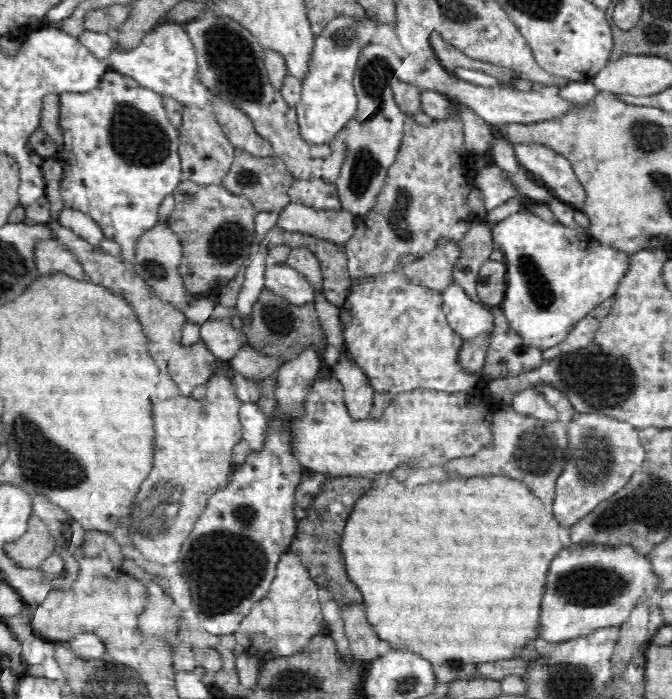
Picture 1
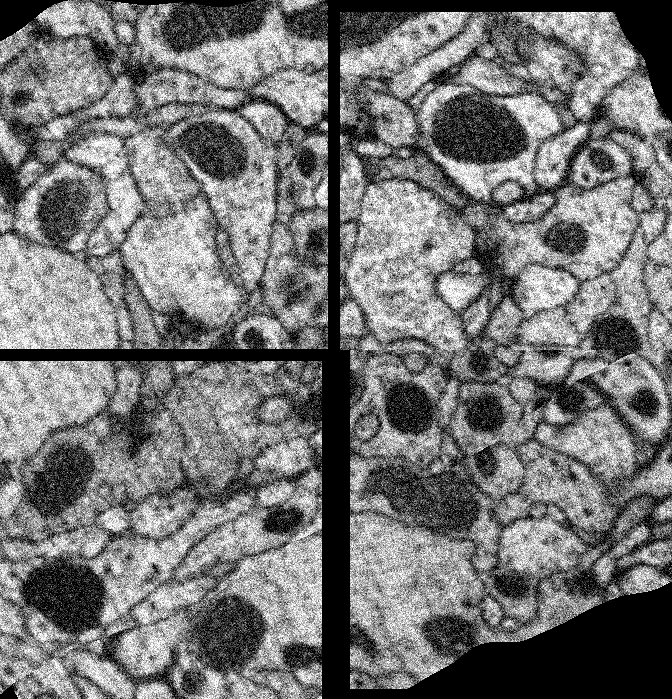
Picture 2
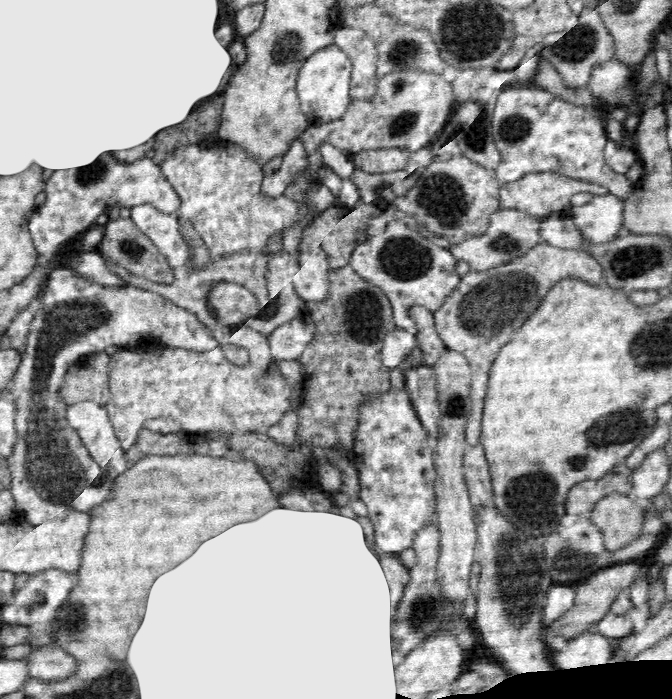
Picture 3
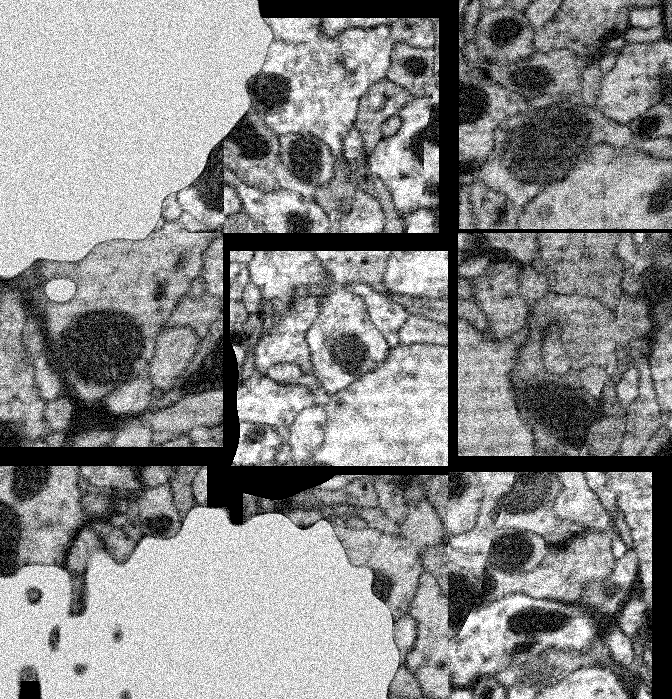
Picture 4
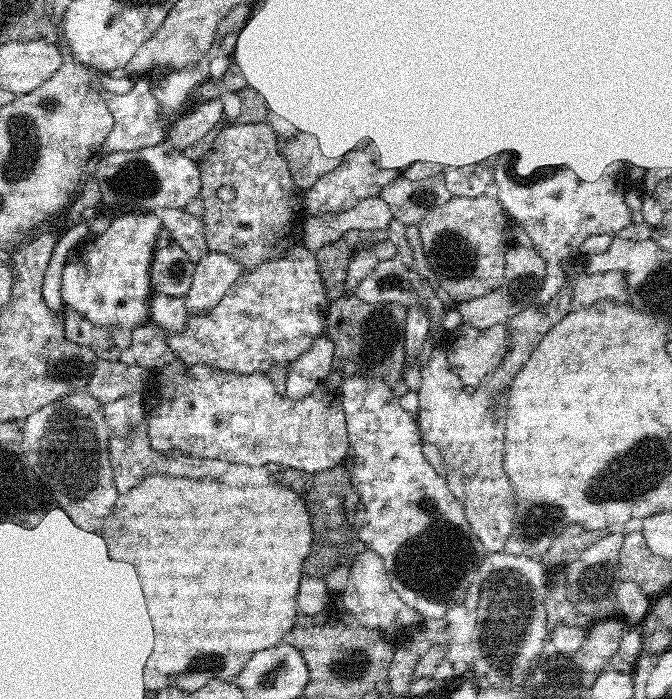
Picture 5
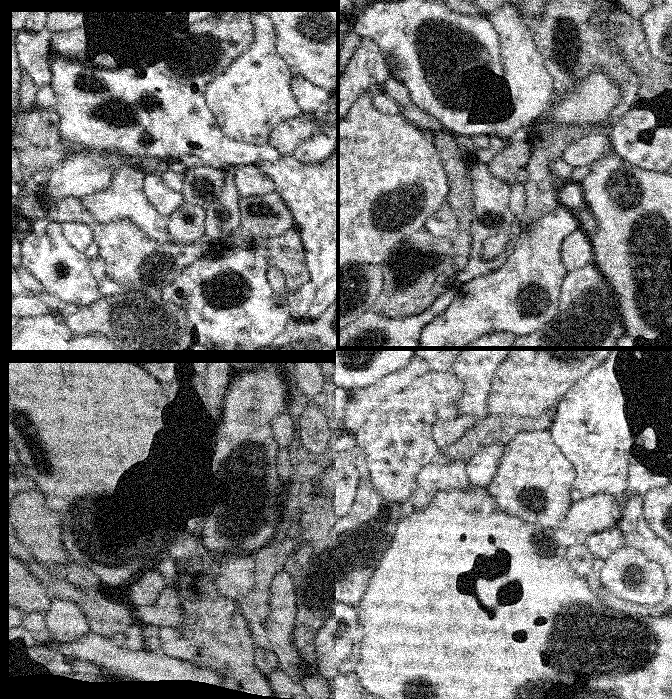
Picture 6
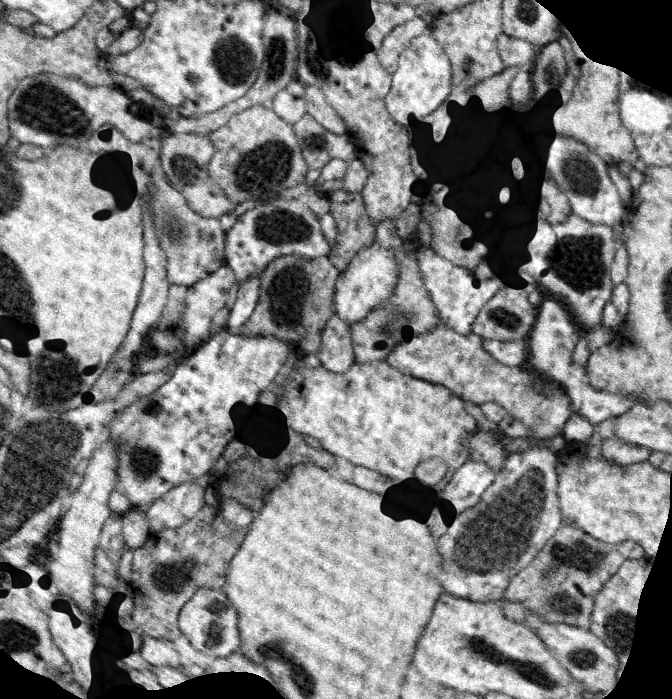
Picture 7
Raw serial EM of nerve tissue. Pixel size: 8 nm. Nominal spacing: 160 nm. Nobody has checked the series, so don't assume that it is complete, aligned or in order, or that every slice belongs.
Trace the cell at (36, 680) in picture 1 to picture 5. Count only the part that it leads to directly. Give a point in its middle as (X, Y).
(613, 687)

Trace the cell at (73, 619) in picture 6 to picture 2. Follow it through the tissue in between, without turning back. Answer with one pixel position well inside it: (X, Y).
(152, 696)

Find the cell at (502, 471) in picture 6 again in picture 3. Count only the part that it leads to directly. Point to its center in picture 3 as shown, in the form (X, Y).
(54, 480)

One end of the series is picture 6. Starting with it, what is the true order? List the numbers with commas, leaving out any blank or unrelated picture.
6, 4, 2, 3, 7, 5, 1

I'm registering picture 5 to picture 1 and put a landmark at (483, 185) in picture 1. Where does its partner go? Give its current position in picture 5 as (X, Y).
(181, 174)

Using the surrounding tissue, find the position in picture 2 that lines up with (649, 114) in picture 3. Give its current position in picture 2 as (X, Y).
(670, 543)

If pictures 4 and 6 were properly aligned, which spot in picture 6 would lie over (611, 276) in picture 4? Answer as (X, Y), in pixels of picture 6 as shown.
(288, 444)

